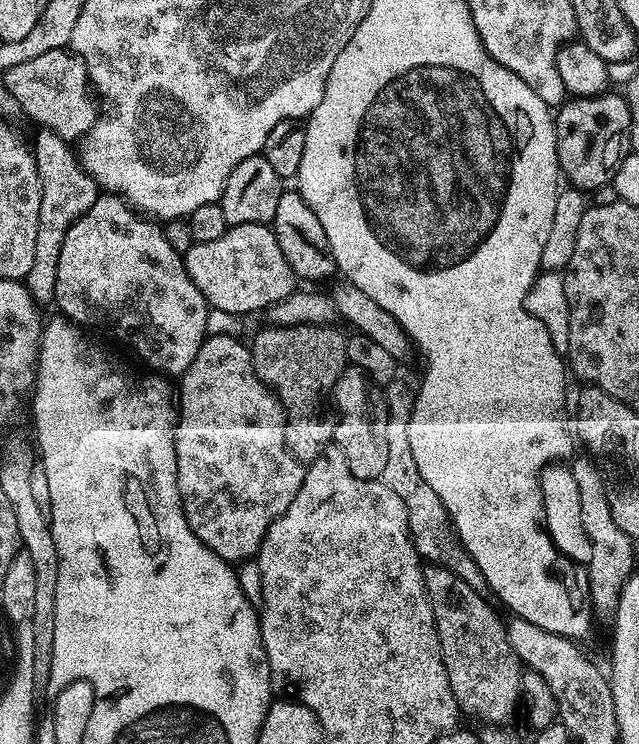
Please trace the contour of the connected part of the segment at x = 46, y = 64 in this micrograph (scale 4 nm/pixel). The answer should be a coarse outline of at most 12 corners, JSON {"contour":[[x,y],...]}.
{"contour":[[59,48],[3,73],[21,113],[66,141],[98,100],[82,57]]}

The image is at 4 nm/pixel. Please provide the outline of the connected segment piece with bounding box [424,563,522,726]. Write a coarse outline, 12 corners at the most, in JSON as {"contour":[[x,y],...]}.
{"contour":[[424,568],[459,711],[507,725],[522,665],[505,621],[458,574]]}

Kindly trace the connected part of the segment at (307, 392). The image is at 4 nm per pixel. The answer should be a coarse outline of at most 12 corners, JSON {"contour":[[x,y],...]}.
{"contour":[[272,324],[250,340],[256,377],[308,466],[333,443],[348,364],[327,324]]}

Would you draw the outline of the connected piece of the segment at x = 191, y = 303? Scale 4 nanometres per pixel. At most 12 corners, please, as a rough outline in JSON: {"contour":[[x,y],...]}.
{"contour":[[119,194],[66,230],[54,304],[183,376],[210,309]]}

